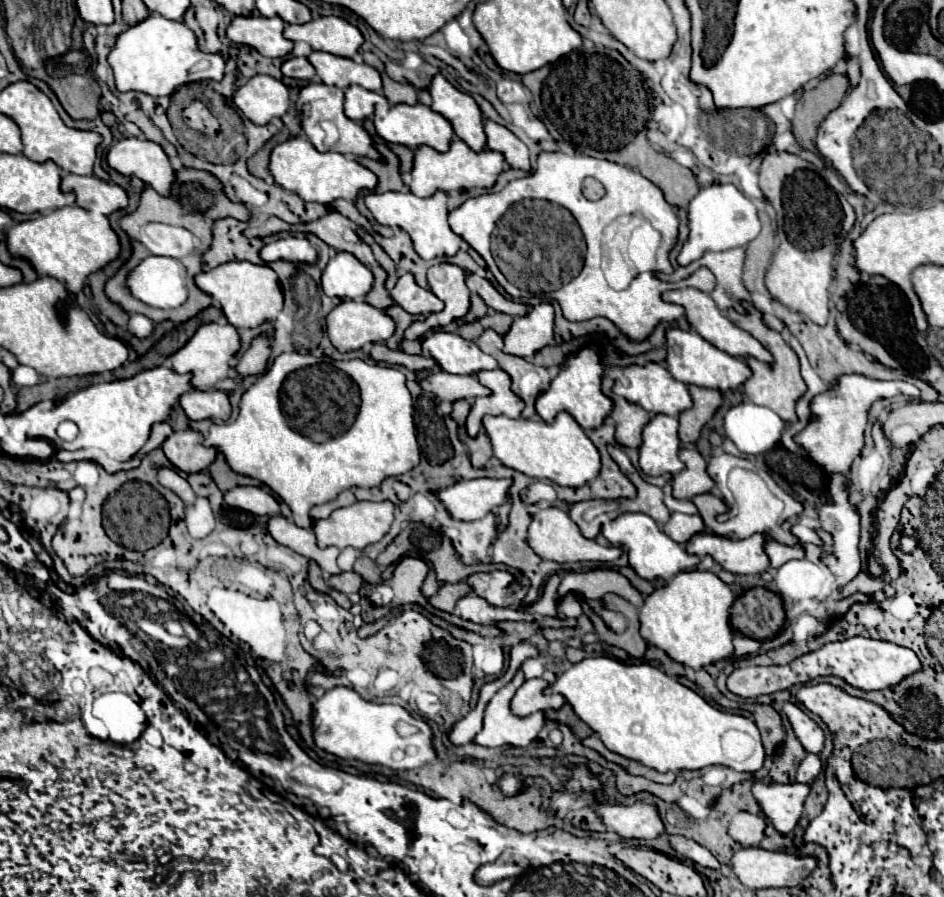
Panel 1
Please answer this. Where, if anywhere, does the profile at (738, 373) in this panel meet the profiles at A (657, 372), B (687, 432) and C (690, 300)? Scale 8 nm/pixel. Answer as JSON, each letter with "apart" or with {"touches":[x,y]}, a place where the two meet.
{"A":{"touches":[673,376]},"B":{"touches":[706,387]},"C":{"touches":[715,345]}}

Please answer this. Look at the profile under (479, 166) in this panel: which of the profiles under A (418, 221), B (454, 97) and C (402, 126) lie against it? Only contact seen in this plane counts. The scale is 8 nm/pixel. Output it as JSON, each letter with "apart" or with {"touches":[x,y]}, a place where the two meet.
{"A":{"touches":[427,196]},"B":{"touches":[468,145]},"C":{"touches":[437,149]}}

